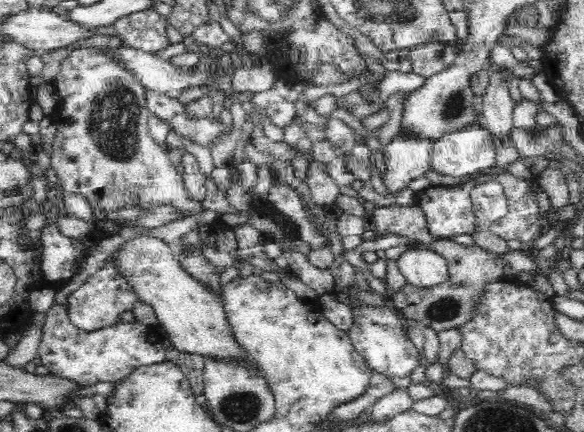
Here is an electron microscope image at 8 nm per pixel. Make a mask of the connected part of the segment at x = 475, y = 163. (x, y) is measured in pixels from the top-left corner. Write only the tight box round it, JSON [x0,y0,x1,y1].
[429,122,496,178]

